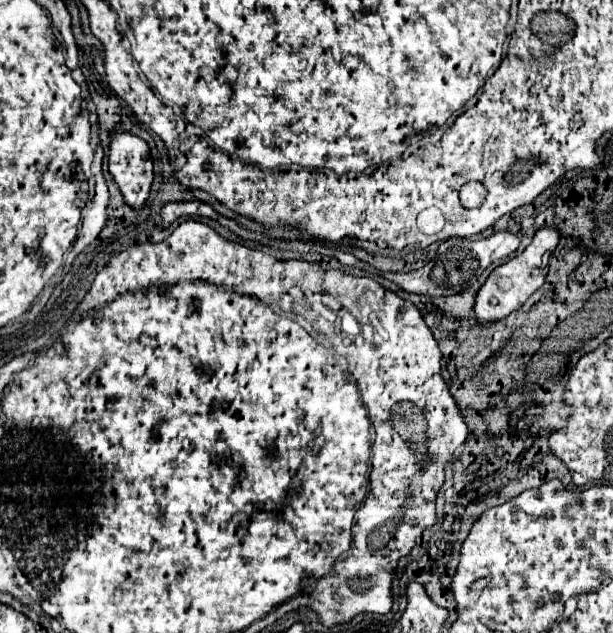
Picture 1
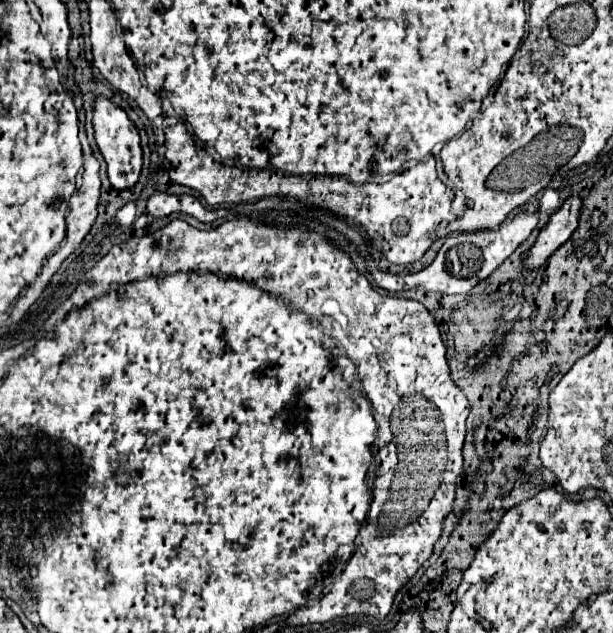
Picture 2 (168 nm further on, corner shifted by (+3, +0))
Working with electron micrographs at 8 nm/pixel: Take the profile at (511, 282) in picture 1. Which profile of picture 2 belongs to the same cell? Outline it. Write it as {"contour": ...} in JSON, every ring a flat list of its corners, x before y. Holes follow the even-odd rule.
{"contour":[[569,196,561,204,561,208,551,214,549,222,539,232,539,238,537,238,535,246,531,248,527,260,525,260,525,268,527,270,539,268,565,240,569,240,569,236,573,234,573,230,579,224,581,202,583,200,579,196]]}

